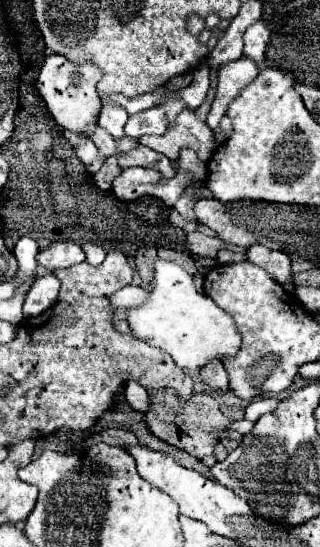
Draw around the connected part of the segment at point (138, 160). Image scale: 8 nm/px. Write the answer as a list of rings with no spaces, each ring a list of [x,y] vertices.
[[[139,145],[137,149],[133,149],[129,153],[117,155],[117,159],[119,159],[119,167],[121,169],[129,169],[129,167],[151,167],[151,169],[159,171],[165,179],[169,179],[175,173],[173,163],[165,155],[161,155],[161,153],[157,153],[157,151],[149,149],[149,147],[143,147],[143,145]]]

